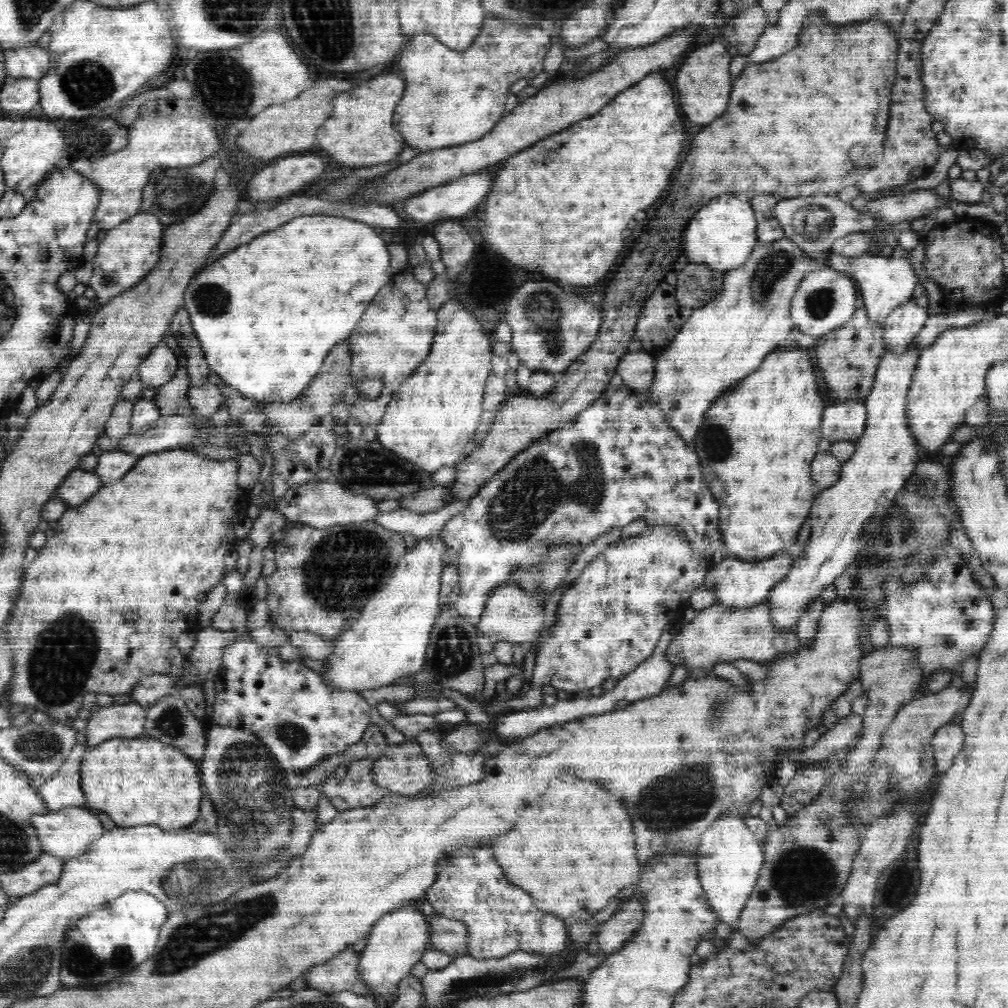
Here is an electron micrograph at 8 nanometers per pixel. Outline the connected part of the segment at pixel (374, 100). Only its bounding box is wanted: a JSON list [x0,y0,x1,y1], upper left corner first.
[316,76,404,167]

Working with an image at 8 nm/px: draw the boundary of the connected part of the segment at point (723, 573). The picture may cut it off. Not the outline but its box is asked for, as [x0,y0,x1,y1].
[702,550,795,606]

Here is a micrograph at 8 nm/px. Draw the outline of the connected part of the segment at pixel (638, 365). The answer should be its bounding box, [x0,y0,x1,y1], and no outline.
[617,350,654,395]

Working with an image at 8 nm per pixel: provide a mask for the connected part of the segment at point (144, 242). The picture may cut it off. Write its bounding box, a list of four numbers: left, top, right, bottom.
[89,212,163,305]

